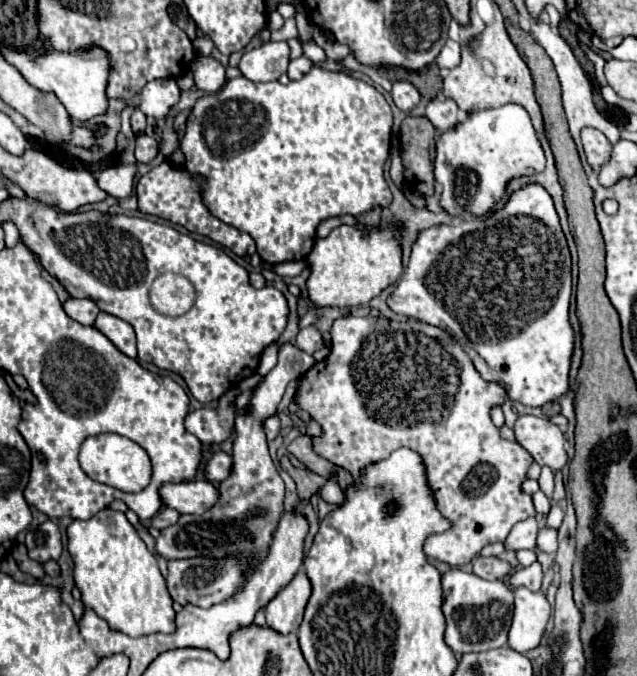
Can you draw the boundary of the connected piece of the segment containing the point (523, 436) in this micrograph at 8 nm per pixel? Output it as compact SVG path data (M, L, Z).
M518 416L514 424L514 434L518 444L528 450L528 454L540 466L548 466L552 472L558 472L566 466L568 456L564 450L564 434L548 418L538 416Z

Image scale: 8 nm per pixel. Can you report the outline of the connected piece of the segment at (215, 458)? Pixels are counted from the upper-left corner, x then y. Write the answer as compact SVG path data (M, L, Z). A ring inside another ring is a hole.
M216 452L206 462L206 470L204 470L206 480L210 480L212 484L218 484L220 480L224 480L228 476L230 468L232 468L232 458L228 454L224 454L224 452Z

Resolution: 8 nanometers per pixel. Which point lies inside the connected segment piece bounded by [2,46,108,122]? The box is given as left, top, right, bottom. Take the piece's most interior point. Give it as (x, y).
(79, 80)

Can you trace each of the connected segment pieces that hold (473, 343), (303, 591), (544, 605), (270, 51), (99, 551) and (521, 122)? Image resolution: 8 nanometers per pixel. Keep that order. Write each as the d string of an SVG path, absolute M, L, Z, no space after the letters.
M538 184L526 186L518 192L514 192L508 200L508 204L504 208L500 208L498 212L494 212L492 216L486 218L472 218L472 220L462 220L462 222L454 222L448 226L432 226L428 230L418 232L418 238L412 246L412 254L410 254L410 262L408 268L404 272L404 276L400 278L400 282L396 284L394 292L388 298L388 306L402 316L408 318L416 318L420 322L432 324L436 328L446 330L460 346L462 350L472 358L476 370L480 372L480 376L488 382L496 382L500 384L506 394L510 396L510 400L514 402L522 402L526 406L542 406L550 400L560 398L566 390L568 390L568 370L570 370L570 358L572 358L572 350L574 350L574 330L568 322L568 308L570 308L570 292L572 292L572 274L570 274L570 252L566 246L566 238L564 232L560 228L552 198L548 196L548 192L544 192L544 188L540 188Z
M300 570L290 584L286 584L266 606L266 624L280 634L296 632L308 598L312 594L312 584L304 570Z
M516 588L514 596L516 596L516 604L508 634L508 646L520 654L526 654L528 650L540 646L552 608L542 592Z
M266 42L244 52L238 68L252 82L278 80L288 68L290 48L286 42Z
M100 510L90 520L74 520L68 530L68 550L74 558L74 584L82 592L82 602L86 608L94 610L100 618L104 618L112 628L122 630L128 636L146 636L146 634L172 634L176 630L176 612L172 608L174 600L166 588L166 580L158 570L156 558L148 552L146 544L138 538L134 526L126 520L122 512Z
M506 104L496 110L470 112L456 130L438 134L434 174L436 182L442 184L440 206L456 218L468 212L486 216L504 198L512 178L532 176L542 172L544 166L544 150L524 106Z

